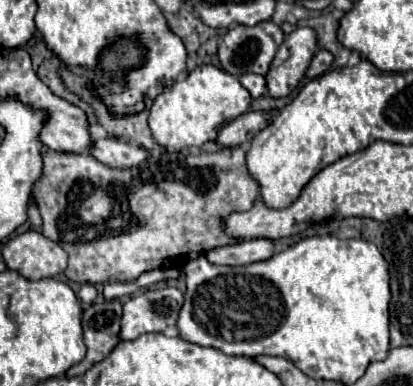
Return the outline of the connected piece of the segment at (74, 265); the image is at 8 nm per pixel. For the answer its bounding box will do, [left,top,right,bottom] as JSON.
[32,147,258,285]

